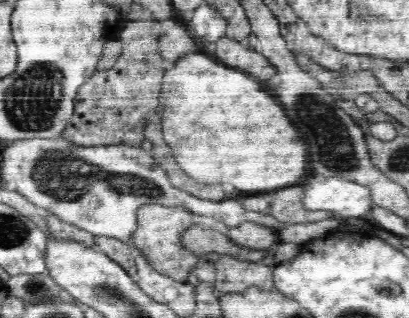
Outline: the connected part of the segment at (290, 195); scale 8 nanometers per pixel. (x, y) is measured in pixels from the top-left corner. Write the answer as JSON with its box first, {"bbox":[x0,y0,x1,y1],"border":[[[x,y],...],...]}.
{"bbox":[270,187,309,225],"border":[[[285,187],[275,193],[275,203],[270,206],[271,215],[284,225],[307,223],[309,209],[303,207],[303,189]]]}

